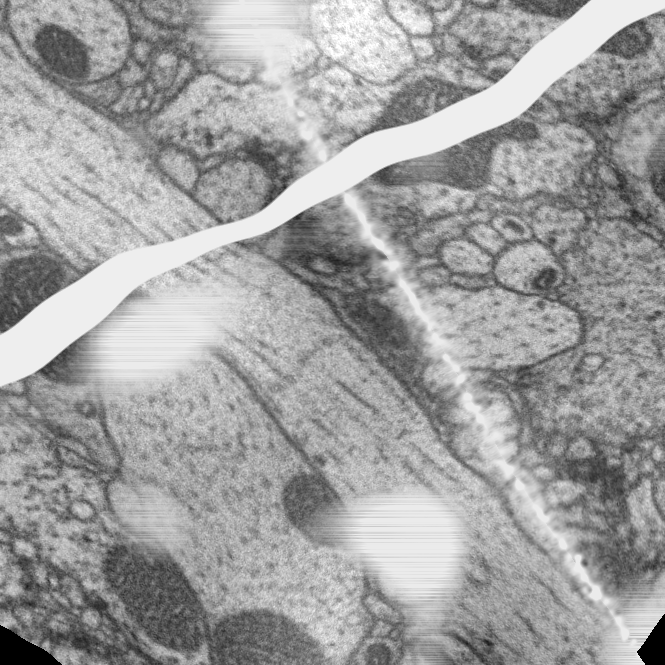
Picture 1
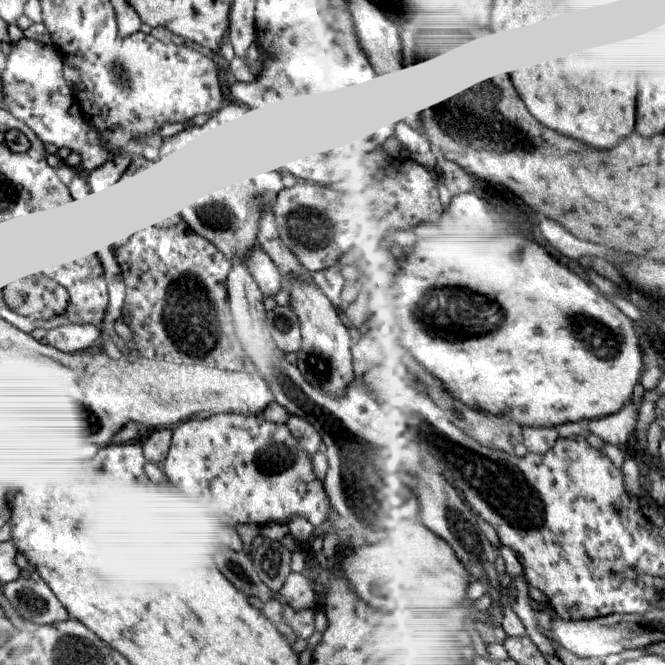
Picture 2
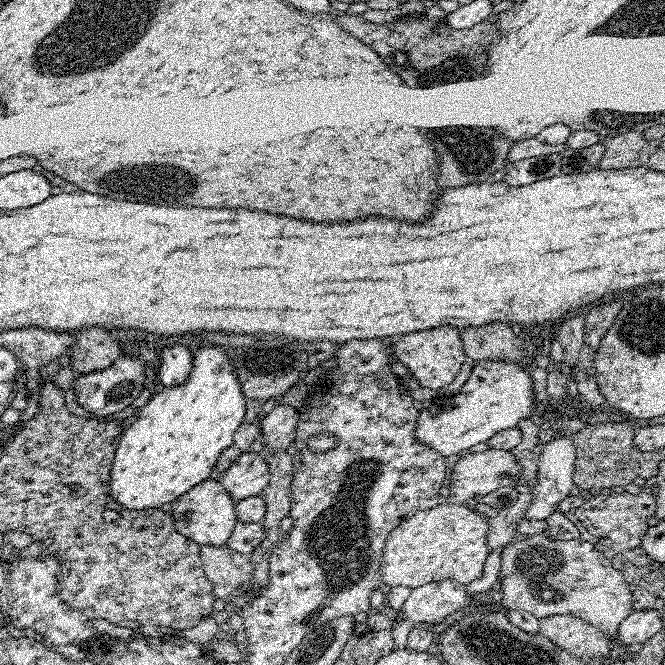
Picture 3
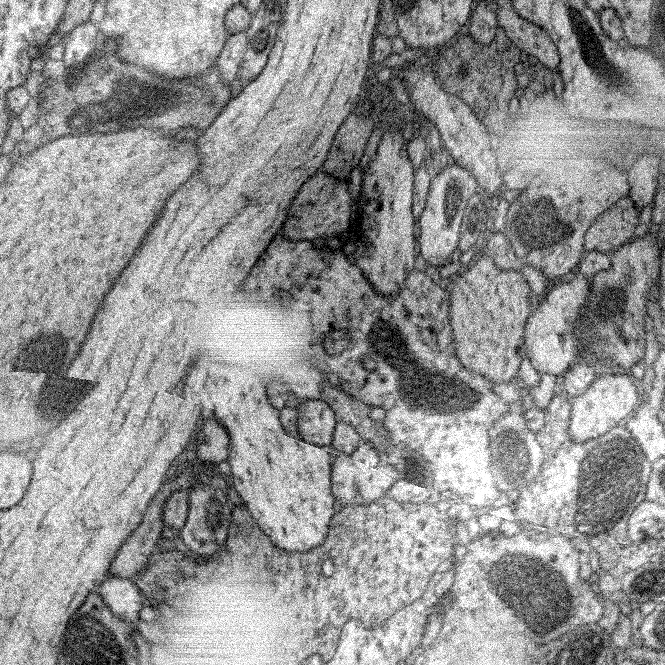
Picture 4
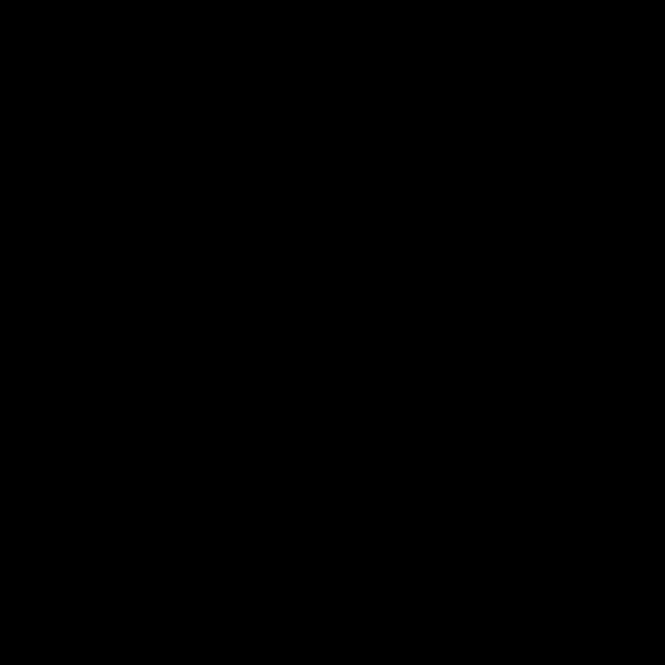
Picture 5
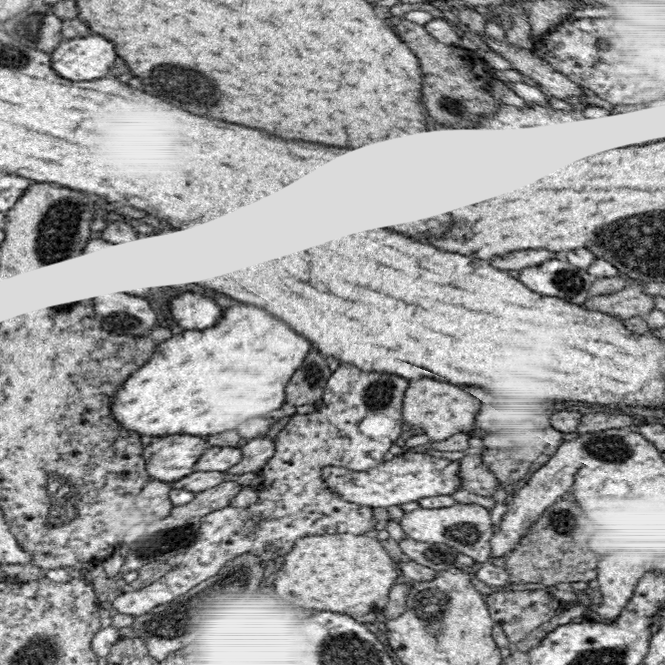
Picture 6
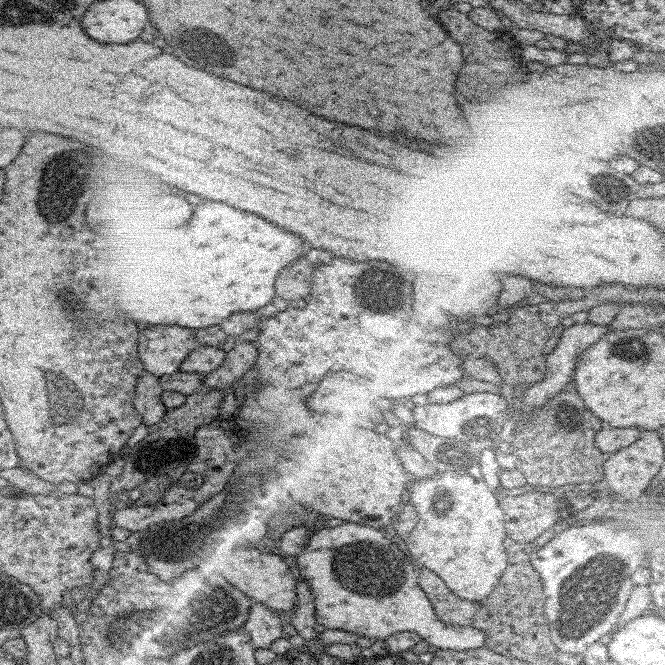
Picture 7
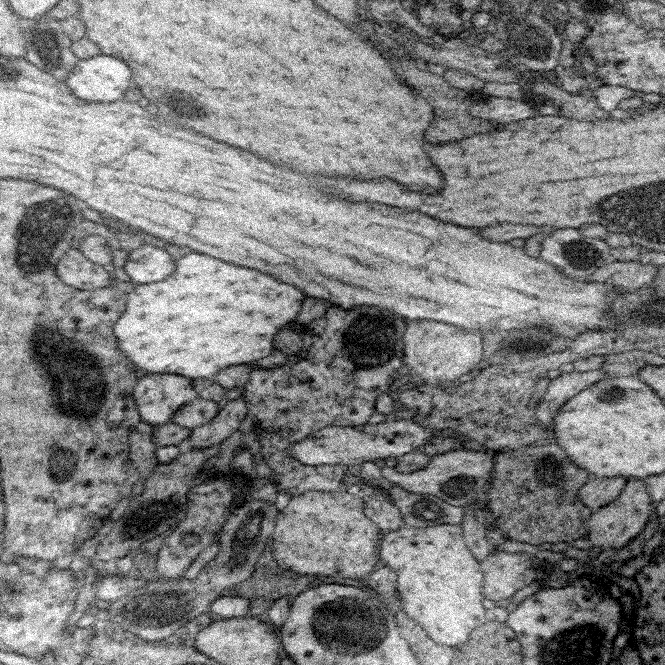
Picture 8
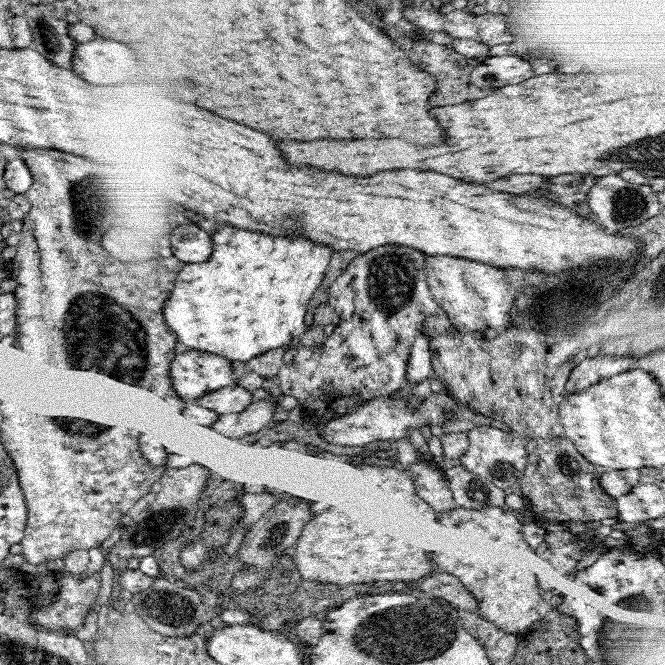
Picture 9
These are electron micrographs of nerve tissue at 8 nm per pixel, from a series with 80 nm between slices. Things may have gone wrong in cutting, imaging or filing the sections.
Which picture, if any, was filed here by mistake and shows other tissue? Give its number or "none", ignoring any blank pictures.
2

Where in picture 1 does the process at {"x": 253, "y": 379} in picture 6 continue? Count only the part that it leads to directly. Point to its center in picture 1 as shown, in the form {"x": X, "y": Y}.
{"x": 495, "y": 327}

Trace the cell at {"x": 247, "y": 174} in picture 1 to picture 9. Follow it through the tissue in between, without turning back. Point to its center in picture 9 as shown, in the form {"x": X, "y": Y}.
{"x": 468, "y": 293}

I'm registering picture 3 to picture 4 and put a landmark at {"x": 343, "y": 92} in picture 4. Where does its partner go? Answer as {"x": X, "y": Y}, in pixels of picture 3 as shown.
{"x": 527, "y": 299}

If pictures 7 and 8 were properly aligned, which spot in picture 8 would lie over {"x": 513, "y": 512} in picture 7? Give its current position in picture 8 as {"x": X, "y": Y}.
{"x": 494, "y": 567}

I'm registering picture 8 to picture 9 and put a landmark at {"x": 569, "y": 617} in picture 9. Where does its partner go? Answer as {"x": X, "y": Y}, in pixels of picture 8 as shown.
{"x": 506, "y": 635}

